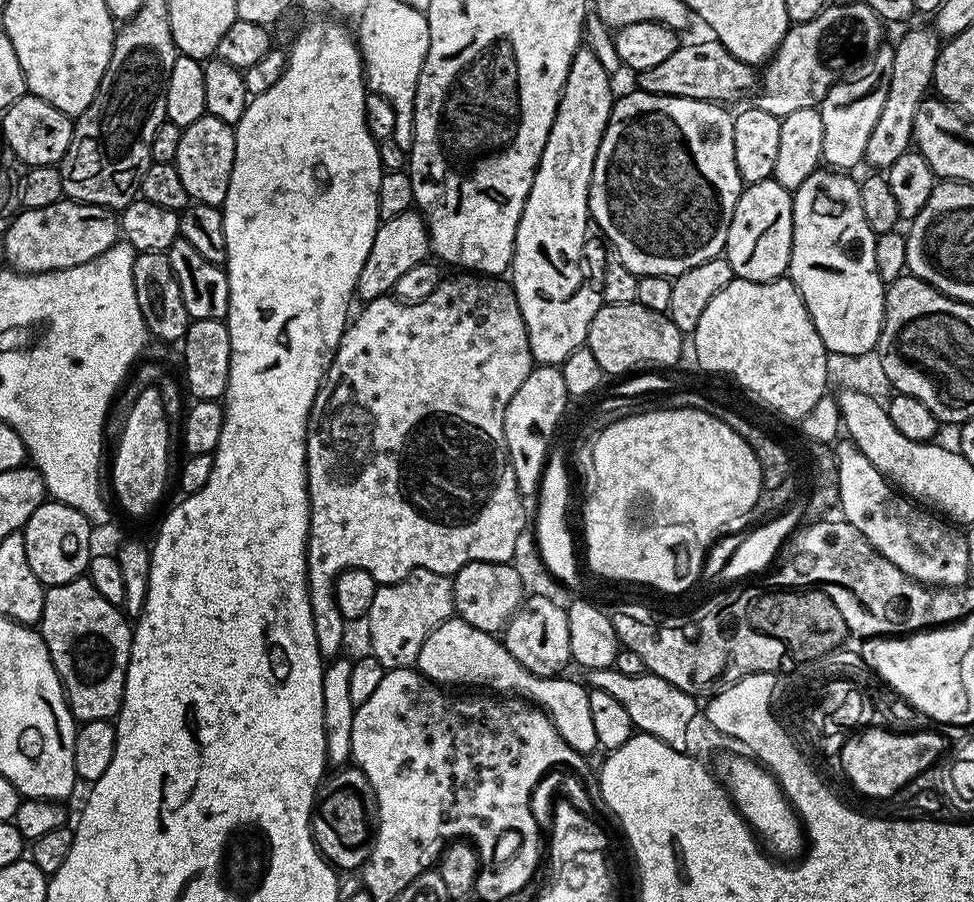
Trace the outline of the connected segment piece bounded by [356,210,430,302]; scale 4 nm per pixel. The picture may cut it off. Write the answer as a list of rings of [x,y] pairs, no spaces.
[[[409,210],[398,214],[398,218],[383,221],[374,234],[370,254],[366,254],[362,274],[358,274],[356,296],[362,298],[361,301],[367,302],[379,296],[389,295],[395,289],[398,278],[406,274],[406,270],[425,263],[429,256],[428,227],[424,225],[424,218],[419,211]]]

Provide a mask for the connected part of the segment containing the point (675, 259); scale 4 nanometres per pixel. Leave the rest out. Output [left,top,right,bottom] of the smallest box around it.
[588,90,742,278]

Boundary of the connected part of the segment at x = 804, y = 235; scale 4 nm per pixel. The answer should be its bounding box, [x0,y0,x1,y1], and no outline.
[787,170,886,356]

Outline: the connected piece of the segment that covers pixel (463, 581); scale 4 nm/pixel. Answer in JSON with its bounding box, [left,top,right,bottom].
[451,562,526,633]

